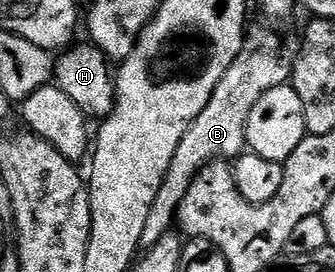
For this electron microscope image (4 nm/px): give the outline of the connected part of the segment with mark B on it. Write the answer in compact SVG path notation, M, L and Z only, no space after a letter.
M250 30L245 36L245 44L239 57L235 57L227 73L223 73L223 81L215 85L215 93L211 93L207 109L203 109L203 113L199 113L199 117L195 117L195 121L190 123L187 133L183 133L183 141L179 141L179 149L175 149L175 157L171 157L167 177L163 177L159 193L155 193L151 213L147 213L147 225L143 228L141 238L142 248L148 249L155 245L155 241L159 241L159 237L170 234L177 210L191 181L208 163L236 160L246 150L247 117L251 117L255 101L259 101L259 97L263 97L267 89L286 86L290 79L290 64L281 63L280 41L269 31Z

